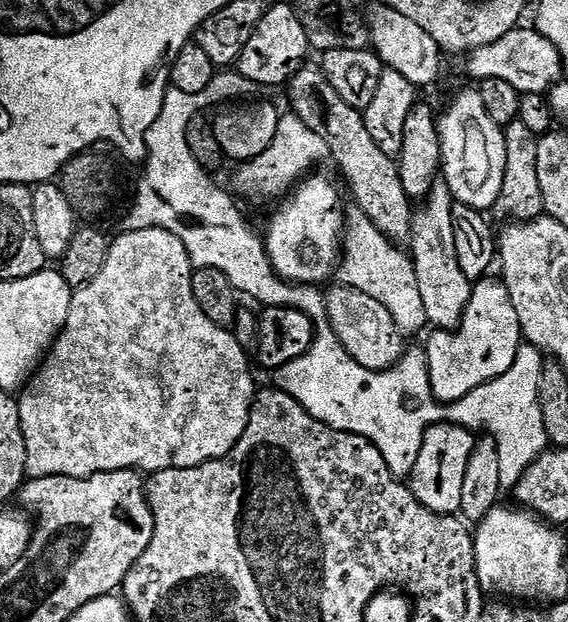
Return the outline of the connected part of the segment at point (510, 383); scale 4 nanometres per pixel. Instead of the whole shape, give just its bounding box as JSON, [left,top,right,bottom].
[123,70,550,490]

